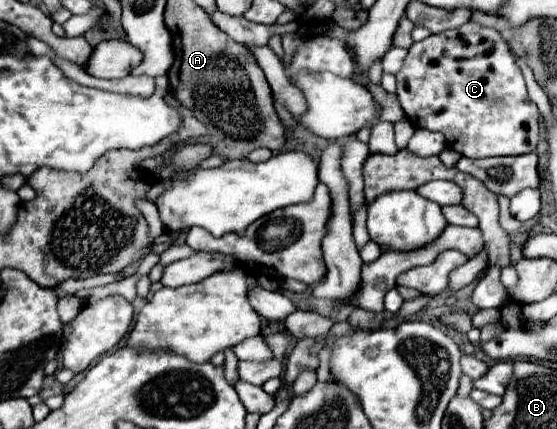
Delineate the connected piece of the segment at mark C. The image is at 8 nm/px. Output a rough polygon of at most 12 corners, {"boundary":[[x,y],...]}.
{"boundary":[[496,29],[414,43],[414,127],[470,159],[538,145],[538,107]]}

